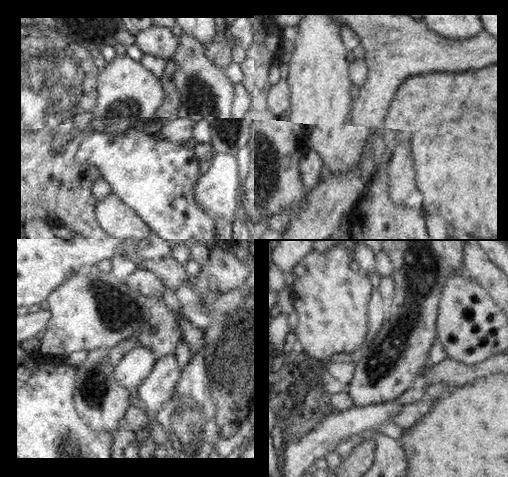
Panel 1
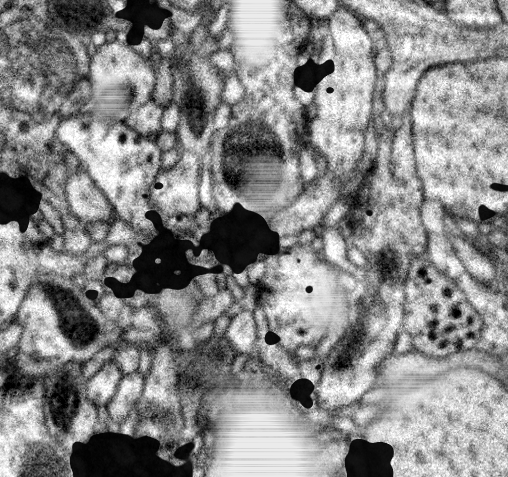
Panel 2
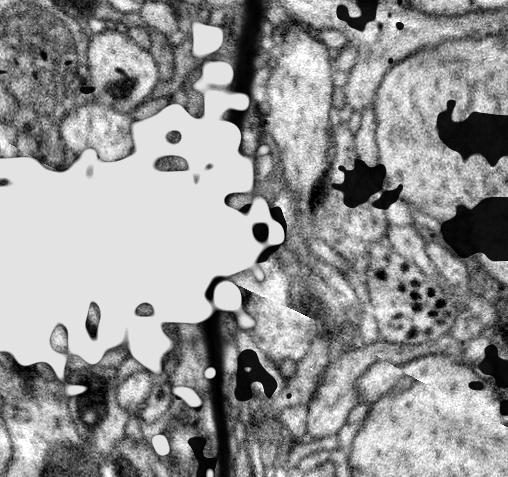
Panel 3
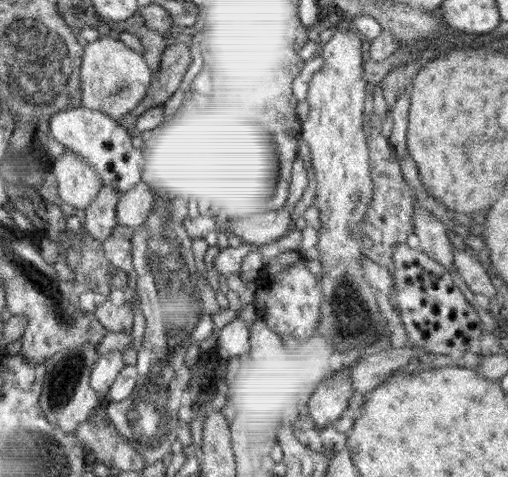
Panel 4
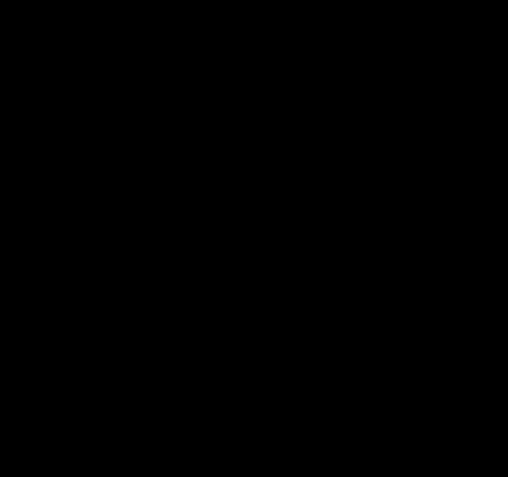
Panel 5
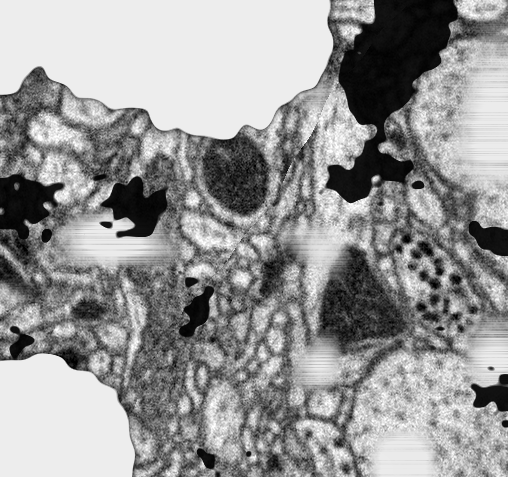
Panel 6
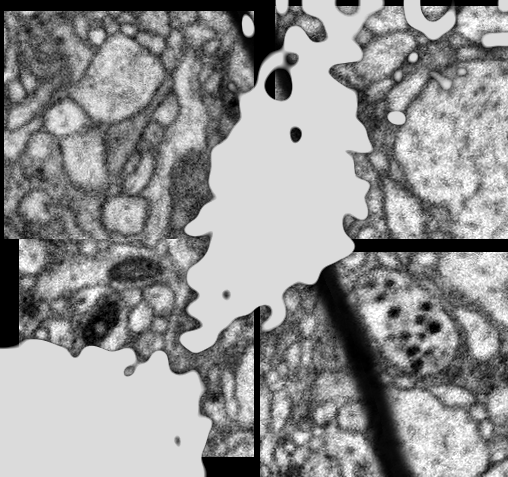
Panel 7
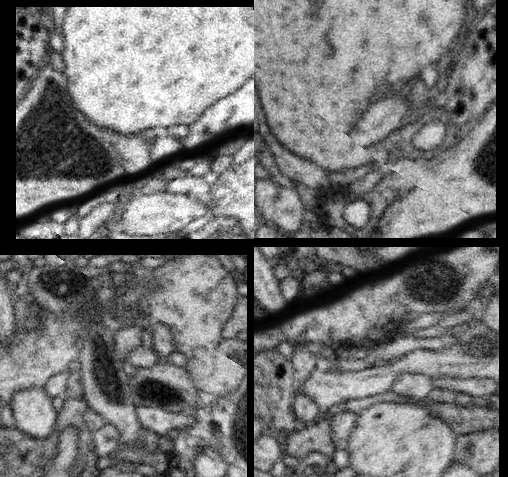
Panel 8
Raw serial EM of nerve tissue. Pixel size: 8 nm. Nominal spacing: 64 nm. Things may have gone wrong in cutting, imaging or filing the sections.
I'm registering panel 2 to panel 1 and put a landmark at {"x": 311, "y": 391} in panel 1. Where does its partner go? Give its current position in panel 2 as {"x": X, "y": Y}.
{"x": 281, "y": 391}

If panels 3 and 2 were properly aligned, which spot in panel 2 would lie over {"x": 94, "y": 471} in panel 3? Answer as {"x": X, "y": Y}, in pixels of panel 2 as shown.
{"x": 62, "y": 461}

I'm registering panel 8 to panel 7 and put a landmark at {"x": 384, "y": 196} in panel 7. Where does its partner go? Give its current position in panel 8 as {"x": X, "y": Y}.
{"x": 378, "y": 135}

